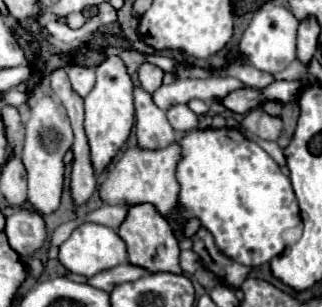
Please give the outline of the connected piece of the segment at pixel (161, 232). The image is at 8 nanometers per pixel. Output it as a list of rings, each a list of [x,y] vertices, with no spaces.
[[[139,203],[139,205],[127,207],[125,223],[121,223],[121,227],[119,227],[119,237],[127,245],[129,263],[141,265],[141,267],[149,269],[151,273],[157,273],[157,271],[181,273],[179,243],[177,243],[177,239],[173,235],[173,229],[171,229],[169,221],[151,203]]]

